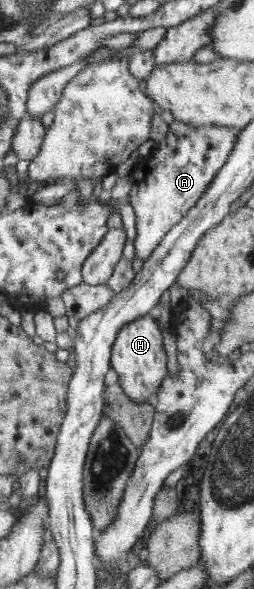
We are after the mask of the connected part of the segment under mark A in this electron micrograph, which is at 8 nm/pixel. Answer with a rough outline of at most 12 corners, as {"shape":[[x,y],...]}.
{"shape":[[175,119],[130,174],[147,261],[226,164],[232,127]]}

